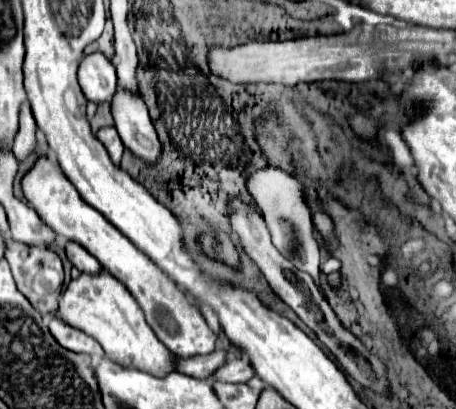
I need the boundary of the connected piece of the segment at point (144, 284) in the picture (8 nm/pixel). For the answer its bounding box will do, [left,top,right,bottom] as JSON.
[22,157,216,357]

